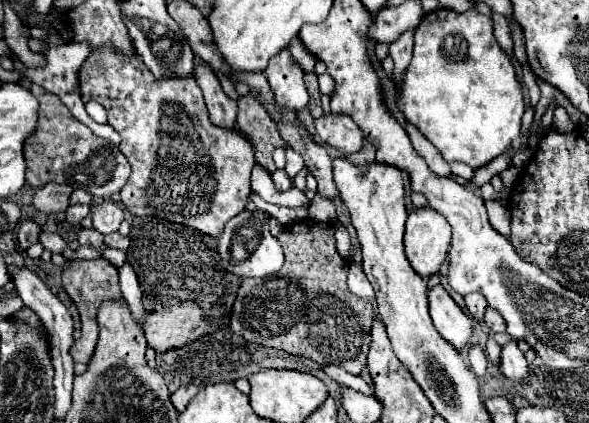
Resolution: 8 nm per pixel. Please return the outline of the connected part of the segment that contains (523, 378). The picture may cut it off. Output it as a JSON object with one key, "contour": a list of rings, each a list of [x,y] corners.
{"contour":[[[515,341],[503,345],[503,351],[501,351],[501,369],[503,369],[503,373],[505,373],[507,379],[517,381],[521,385],[527,385],[529,379],[531,379],[529,363],[525,361],[525,357],[519,351],[519,347],[517,347]]]}

